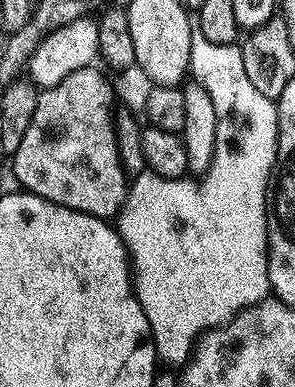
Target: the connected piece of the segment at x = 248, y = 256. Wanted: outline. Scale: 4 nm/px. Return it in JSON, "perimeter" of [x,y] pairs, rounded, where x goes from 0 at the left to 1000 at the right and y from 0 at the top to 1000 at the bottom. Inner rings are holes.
{"perimeter":[[[664,41],[644,47],[641,72],[647,189],[654,194],[675,191],[668,199],[688,207],[685,214],[719,253],[719,274],[732,274],[725,395],[695,426],[698,447],[688,450],[685,468],[675,475],[658,465],[644,465],[647,460],[563,465],[553,455],[532,455],[525,444],[505,439],[464,447],[437,478],[427,517],[393,561],[393,597],[400,612],[414,618],[417,638],[427,641],[441,682],[454,767],[475,780],[475,791],[488,801],[488,822],[502,822],[502,842],[522,886],[522,917],[546,938],[553,930],[563,938],[553,943],[563,946],[624,941],[641,928],[678,860],[736,840],[763,837],[769,827],[807,814],[820,796],[871,786],[919,752],[908,687],[902,685],[902,530],[908,525],[908,488],[929,439],[929,411],[942,395],[942,274],[932,261],[895,253],[895,243],[881,243],[881,233],[868,233],[868,222],[844,209],[837,181],[827,176],[820,127],[810,116],[708,109],[705,98],[681,85],[675,52]]]}

